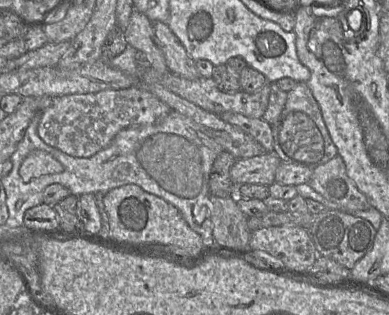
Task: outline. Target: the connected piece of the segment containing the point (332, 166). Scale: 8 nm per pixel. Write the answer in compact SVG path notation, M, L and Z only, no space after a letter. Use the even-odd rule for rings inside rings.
M341 156L312 169L309 185L335 205L335 210L348 214L372 207L367 197L348 176Z

